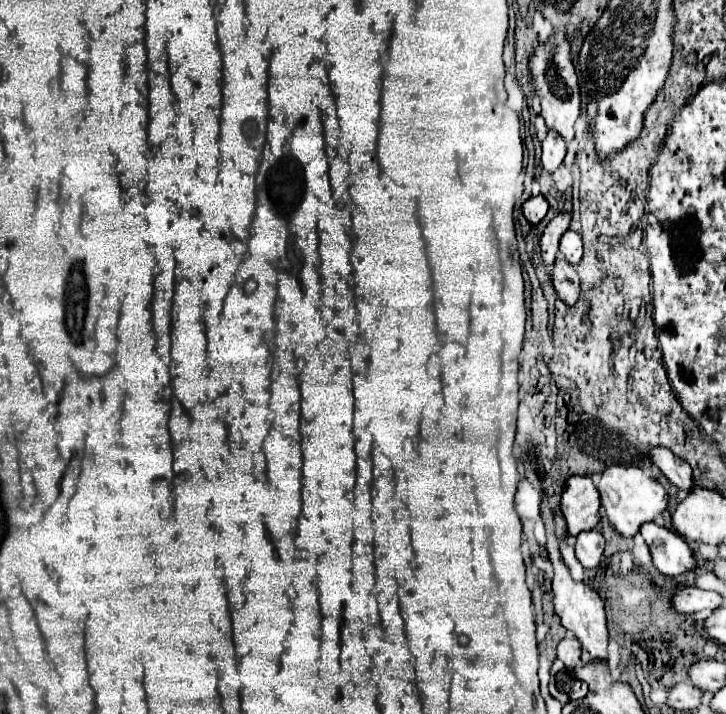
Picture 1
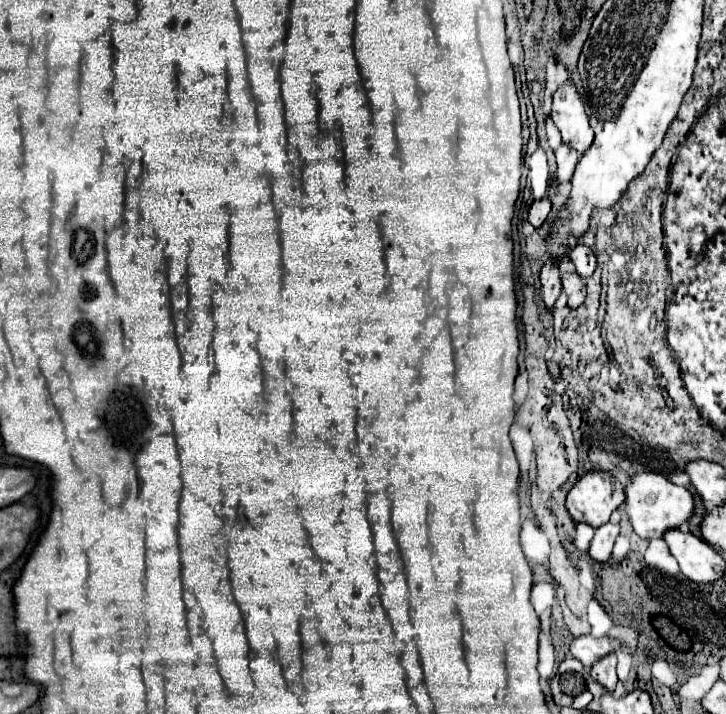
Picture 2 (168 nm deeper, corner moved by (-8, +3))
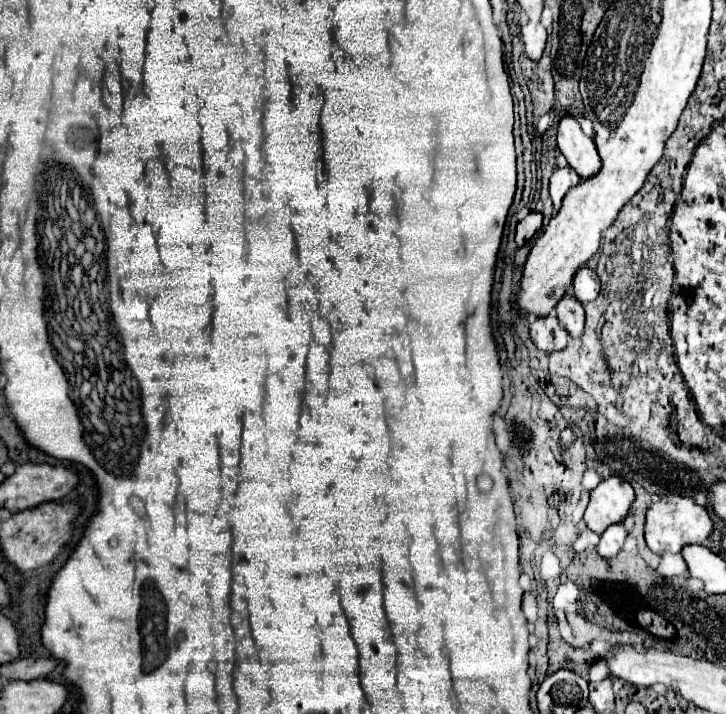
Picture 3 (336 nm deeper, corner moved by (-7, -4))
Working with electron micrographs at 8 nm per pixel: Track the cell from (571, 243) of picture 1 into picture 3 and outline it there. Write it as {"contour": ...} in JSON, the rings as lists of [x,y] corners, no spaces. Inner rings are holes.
{"contour":[[[587,266],[579,268],[573,280],[573,288],[575,288],[575,298],[581,304],[587,304],[591,300],[595,300],[601,292],[601,282],[597,278],[597,274],[593,270],[589,270]]]}

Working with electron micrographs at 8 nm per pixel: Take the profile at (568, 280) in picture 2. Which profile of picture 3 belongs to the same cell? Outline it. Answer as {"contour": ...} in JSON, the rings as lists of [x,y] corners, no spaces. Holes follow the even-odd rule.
{"contour":[[[565,296],[557,308],[557,320],[567,328],[571,338],[581,338],[583,328],[585,328],[585,310],[583,304],[577,302],[573,296]]]}

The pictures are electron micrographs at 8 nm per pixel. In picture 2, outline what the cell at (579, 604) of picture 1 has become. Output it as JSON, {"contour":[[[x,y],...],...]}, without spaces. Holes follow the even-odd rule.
{"contour":[[[610,653],[606,657],[602,657],[598,663],[592,665],[590,669],[590,675],[594,681],[598,681],[600,685],[604,685],[608,691],[614,691],[616,689],[616,665],[618,665],[618,659],[616,659],[616,653]]]}

